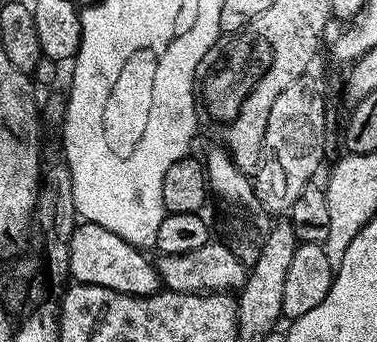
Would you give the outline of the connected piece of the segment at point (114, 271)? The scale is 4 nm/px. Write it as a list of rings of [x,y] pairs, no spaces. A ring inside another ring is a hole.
[[[90,221],[77,223],[73,226],[73,233],[69,236],[69,268],[68,276],[73,276],[74,282],[82,285],[94,285],[95,287],[107,287],[116,293],[126,293],[132,297],[149,297],[162,288],[161,278],[157,276],[156,266],[145,259],[146,254],[137,250],[131,243],[119,239],[111,231],[99,227]]]

